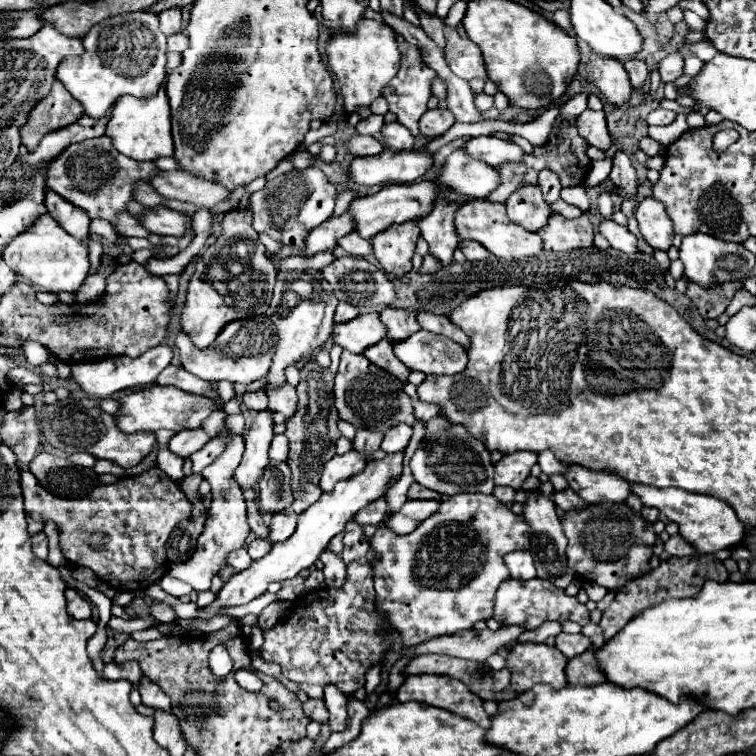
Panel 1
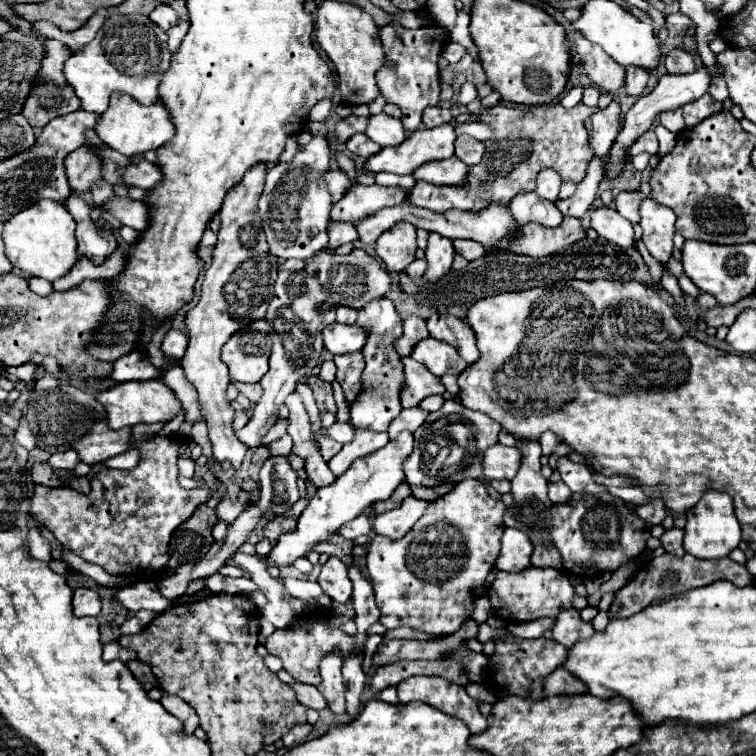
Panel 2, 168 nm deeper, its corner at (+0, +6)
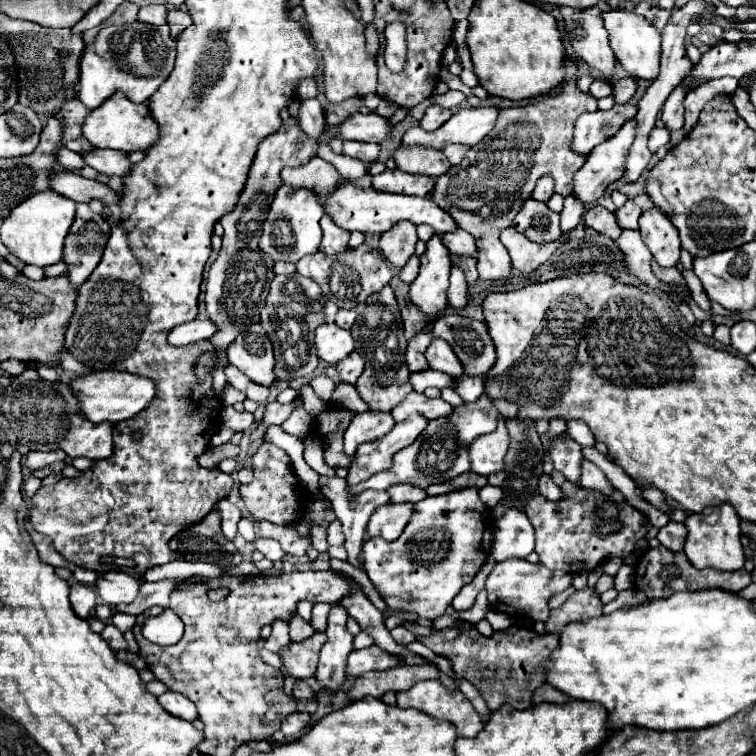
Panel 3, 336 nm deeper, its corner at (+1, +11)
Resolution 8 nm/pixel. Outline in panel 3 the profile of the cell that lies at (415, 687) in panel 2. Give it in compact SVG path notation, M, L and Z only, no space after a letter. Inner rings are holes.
M424 680L396 696L400 708L414 708L432 718L454 724L458 736L474 738L484 728L470 700L462 692L448 692L448 688L440 688L436 680Z

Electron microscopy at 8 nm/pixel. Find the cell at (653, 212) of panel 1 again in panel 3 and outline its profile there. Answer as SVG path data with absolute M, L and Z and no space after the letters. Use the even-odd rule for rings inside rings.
M652 208L640 216L640 234L654 260L660 266L676 266L680 260L680 238L672 222L660 212Z

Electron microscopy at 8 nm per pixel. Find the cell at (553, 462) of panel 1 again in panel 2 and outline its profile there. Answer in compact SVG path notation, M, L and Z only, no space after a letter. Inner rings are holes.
M545 433L543 437L541 437L541 447L543 447L543 455L553 455L555 453L555 449L557 449L557 445L559 445L559 439L553 435L553 433Z

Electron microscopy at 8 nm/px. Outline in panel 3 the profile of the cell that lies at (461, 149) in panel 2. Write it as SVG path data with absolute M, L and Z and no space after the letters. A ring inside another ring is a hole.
M450 144L450 146L446 146L442 152L444 152L444 156L448 158L448 162L450 162L452 166L458 166L458 164L462 162L462 158L466 156L468 146L462 146L462 144Z

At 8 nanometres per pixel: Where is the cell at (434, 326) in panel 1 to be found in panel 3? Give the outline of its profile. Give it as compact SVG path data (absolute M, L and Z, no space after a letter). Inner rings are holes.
M460 314L440 316L432 324L432 336L442 338L452 346L454 354L458 356L458 360L464 366L464 376L484 376L496 362L494 344L492 344L492 338L488 336L488 328L484 322L478 322L478 320L472 320L468 316L460 316Z

